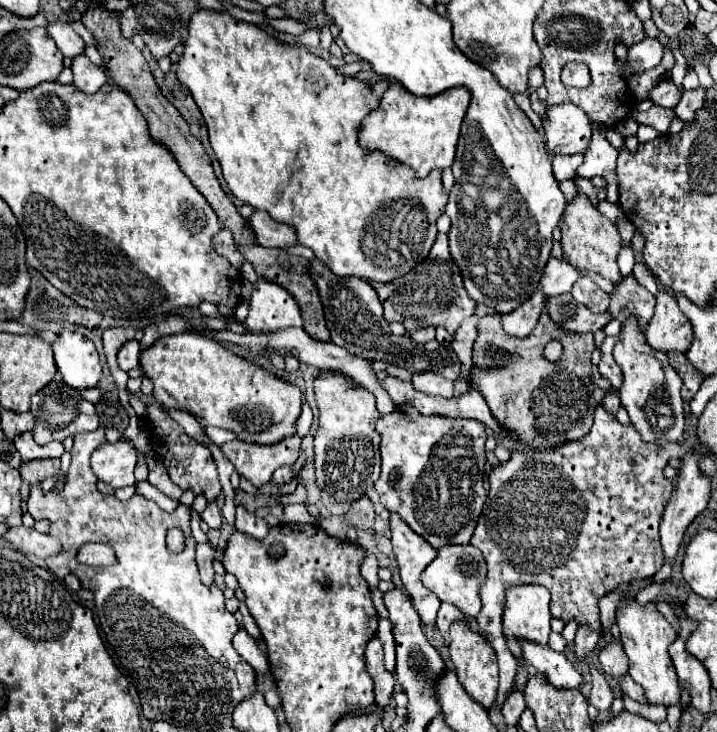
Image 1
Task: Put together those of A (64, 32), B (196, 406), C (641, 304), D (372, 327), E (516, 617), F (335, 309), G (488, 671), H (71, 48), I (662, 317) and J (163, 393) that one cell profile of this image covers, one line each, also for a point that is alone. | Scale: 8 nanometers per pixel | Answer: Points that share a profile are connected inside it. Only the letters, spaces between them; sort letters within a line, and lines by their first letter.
A H
B J
C
D F
E
G
I

